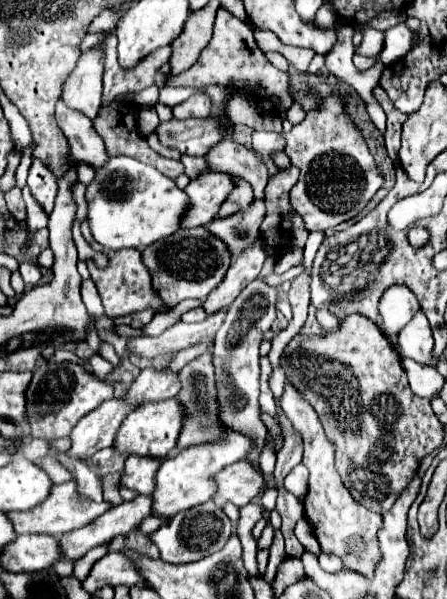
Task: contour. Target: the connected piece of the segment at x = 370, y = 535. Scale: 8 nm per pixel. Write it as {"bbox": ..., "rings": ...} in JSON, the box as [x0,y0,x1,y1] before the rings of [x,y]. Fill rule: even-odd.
{"bbox":[281,383,383,577],"rings":[[[285,383],[283,387],[281,409],[289,417],[293,429],[301,433],[303,443],[305,443],[303,465],[309,469],[309,491],[305,497],[305,517],[311,523],[321,549],[339,555],[345,567],[357,573],[363,573],[365,577],[371,577],[375,571],[375,563],[379,561],[377,531],[381,529],[381,523],[383,523],[381,515],[365,509],[361,503],[355,503],[351,493],[345,489],[333,463],[333,451],[335,451],[333,443],[325,437],[315,409],[299,395],[299,391],[291,383]]]}

